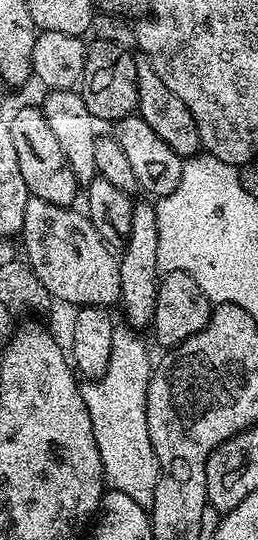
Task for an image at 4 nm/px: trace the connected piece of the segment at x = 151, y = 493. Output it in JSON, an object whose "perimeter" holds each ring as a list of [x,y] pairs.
{"perimeter":[[[129,324],[115,325],[112,332],[112,356],[102,375],[82,386],[82,399],[92,420],[92,436],[100,448],[102,473],[109,489],[132,496],[136,504],[149,508],[156,496],[158,461],[148,436],[148,384],[152,373],[152,358],[146,351],[141,333]]]}

